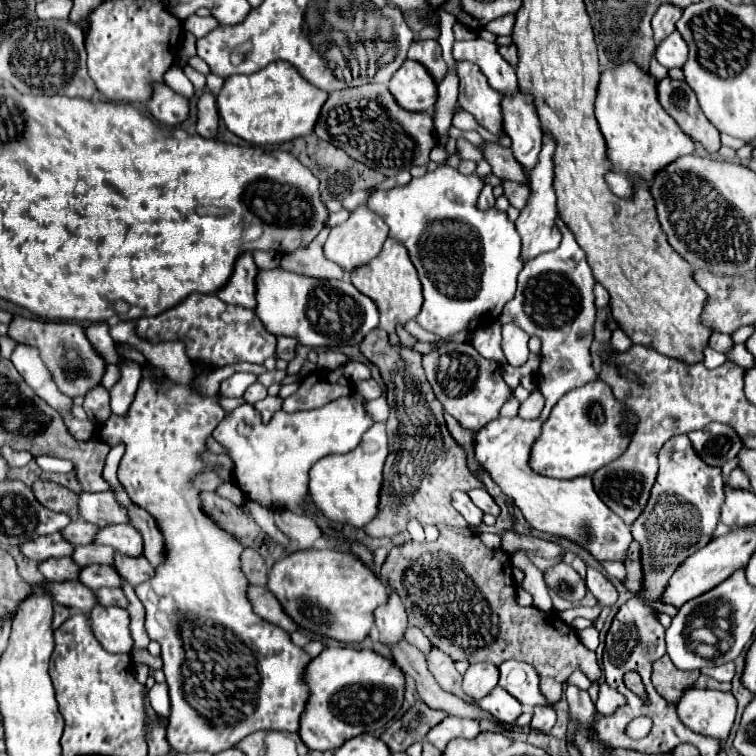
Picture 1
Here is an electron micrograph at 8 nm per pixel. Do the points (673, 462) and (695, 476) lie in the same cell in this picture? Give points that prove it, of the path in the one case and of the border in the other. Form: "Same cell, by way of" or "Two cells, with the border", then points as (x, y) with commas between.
Same cell, by way of (683, 477)

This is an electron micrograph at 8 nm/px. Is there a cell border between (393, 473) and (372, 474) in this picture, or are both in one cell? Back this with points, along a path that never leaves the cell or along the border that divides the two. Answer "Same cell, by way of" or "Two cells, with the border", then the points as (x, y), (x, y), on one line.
Two cells, with the border (363, 528), (372, 521), (377, 515), (377, 510), (379, 510), (379, 492), (383, 483), (383, 468), (389, 453), (389, 441), (384, 426)

